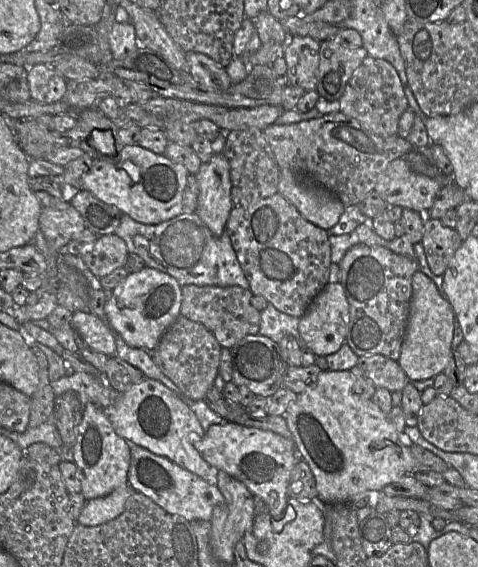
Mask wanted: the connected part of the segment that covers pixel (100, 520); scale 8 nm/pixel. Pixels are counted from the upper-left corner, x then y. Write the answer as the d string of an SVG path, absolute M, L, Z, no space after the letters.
M128 484L104 497L87 500L77 523L84 526L98 526L117 518L124 512L126 502L134 492Z

